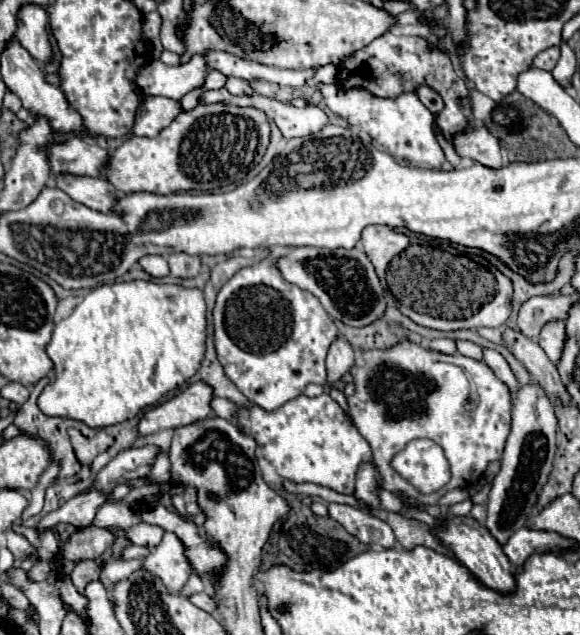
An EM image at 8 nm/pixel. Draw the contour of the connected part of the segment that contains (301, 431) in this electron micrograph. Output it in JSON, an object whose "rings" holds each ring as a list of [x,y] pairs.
{"rings":[[[326,392],[316,398],[294,398],[294,402],[288,402],[276,412],[266,412],[260,406],[248,410],[238,408],[236,422],[256,440],[256,456],[268,458],[282,478],[296,484],[312,482],[342,494],[352,494],[356,468],[360,462],[372,462],[368,442]]]}

